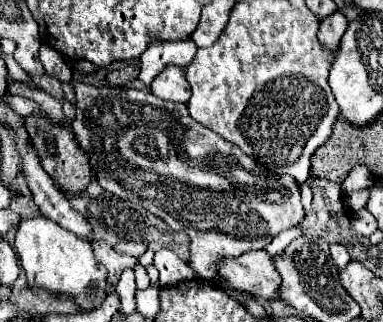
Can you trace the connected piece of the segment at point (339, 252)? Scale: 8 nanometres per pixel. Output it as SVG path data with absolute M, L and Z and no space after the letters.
M331 245L331 257L333 257L333 263L337 269L345 269L347 263L351 261L351 257L343 245Z

